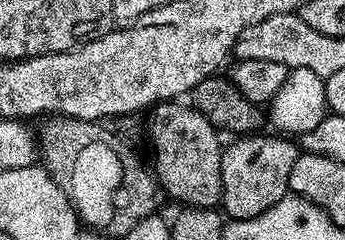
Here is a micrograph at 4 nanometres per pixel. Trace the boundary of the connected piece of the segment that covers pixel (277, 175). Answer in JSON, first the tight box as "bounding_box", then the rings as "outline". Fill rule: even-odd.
{"bounding_box":[221,135,300,221],"outline":[[[242,135],[222,151],[222,200],[221,208],[227,218],[242,221],[268,211],[277,201],[287,196],[292,175],[292,163],[296,163],[300,149],[286,135]]]}

